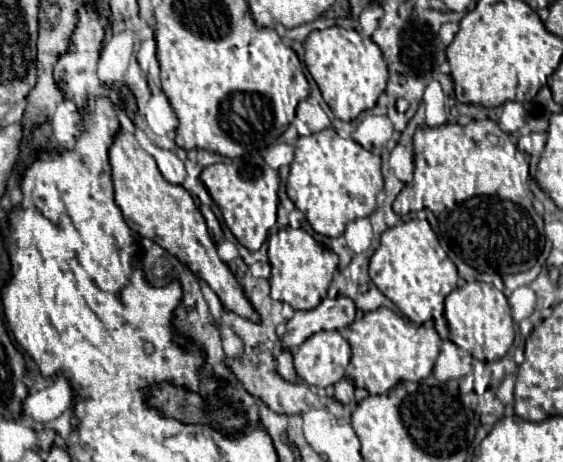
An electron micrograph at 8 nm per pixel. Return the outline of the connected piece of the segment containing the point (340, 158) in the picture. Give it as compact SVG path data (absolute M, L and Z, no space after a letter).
M325 128L311 136L301 136L295 144L295 158L291 162L291 172L287 178L287 196L305 214L307 222L317 234L337 238L343 234L345 226L357 218L369 216L377 206L377 196L383 190L381 158L369 150L363 150L351 138L341 138L333 128Z

